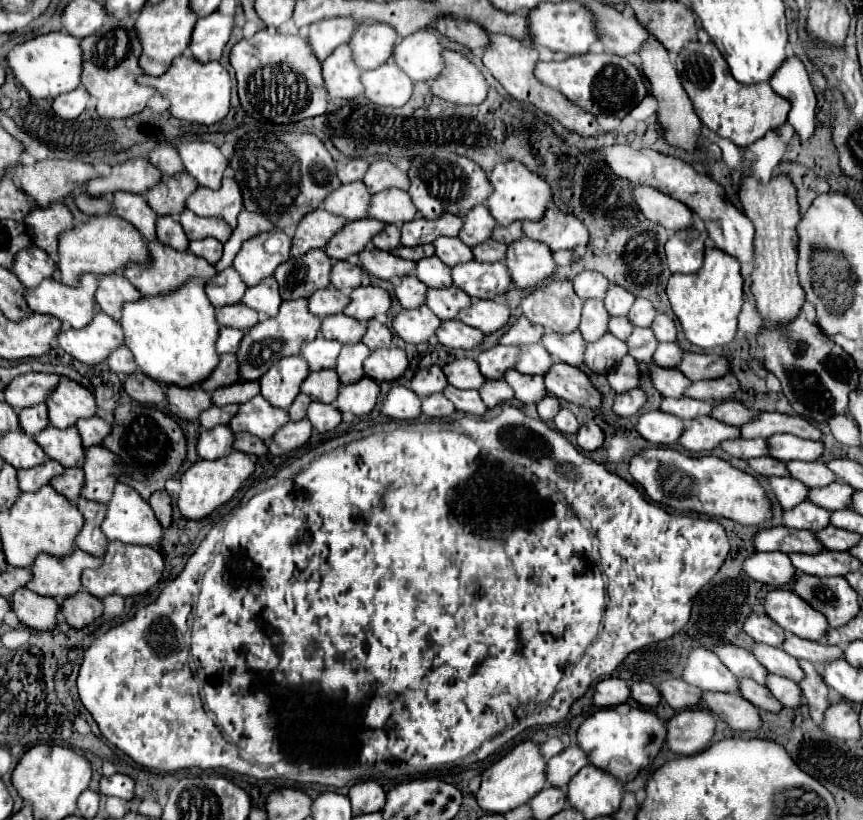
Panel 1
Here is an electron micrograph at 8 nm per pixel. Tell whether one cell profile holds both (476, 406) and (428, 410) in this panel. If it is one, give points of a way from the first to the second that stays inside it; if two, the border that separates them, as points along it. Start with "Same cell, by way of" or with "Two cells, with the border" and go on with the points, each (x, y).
Two cells, with the border (443, 393), (456, 406), (457, 414)

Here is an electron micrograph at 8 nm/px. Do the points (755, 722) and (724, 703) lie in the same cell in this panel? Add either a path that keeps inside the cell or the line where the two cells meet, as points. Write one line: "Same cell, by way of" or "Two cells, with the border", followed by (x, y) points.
Same cell, by way of (739, 714)

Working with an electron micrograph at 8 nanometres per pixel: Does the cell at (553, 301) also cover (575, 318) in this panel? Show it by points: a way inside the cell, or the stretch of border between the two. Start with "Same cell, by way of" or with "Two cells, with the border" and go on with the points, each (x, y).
Same cell, by way of (564, 313)

